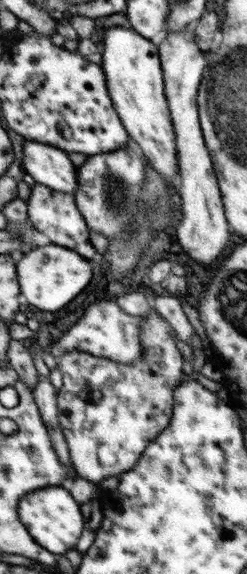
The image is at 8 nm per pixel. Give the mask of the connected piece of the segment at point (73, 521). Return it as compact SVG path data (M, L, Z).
M66 486L35 489L25 493L19 498L18 515L37 544L56 555L65 555L75 548L81 532L87 528L80 504L73 499Z

